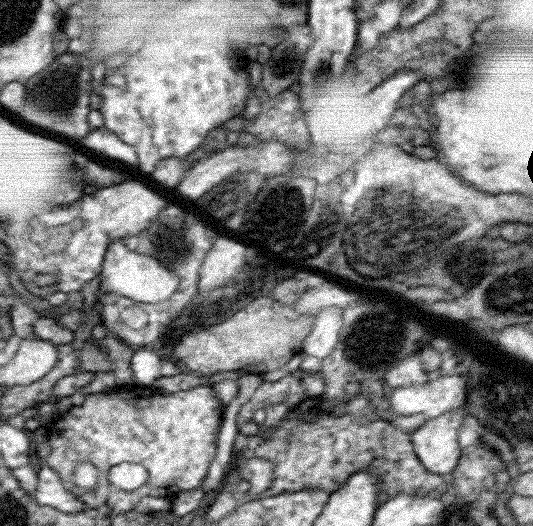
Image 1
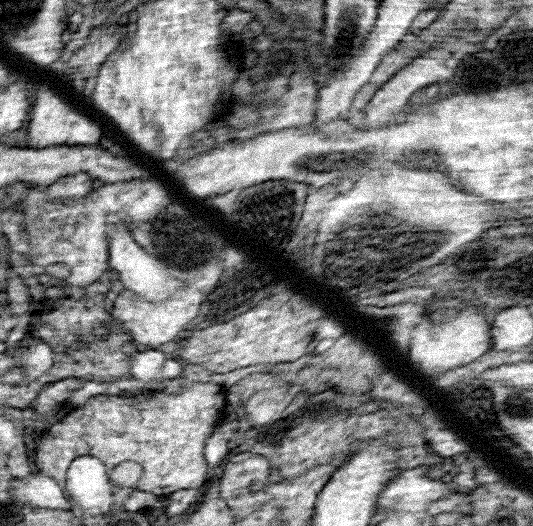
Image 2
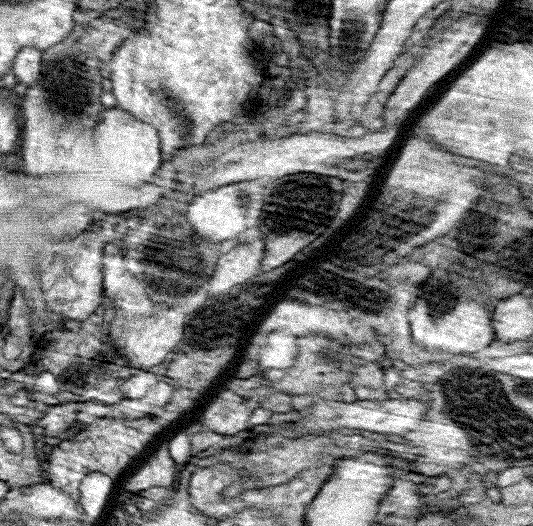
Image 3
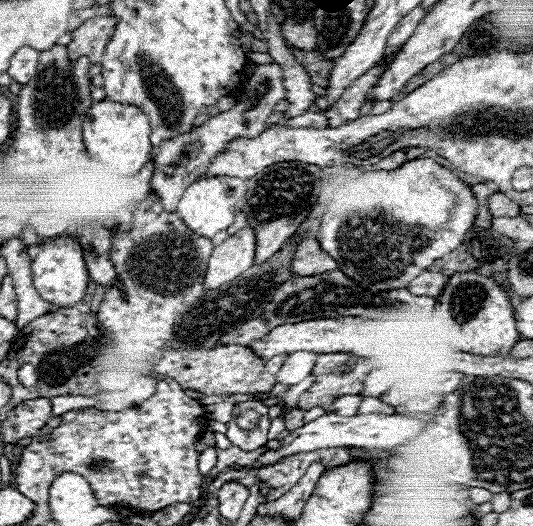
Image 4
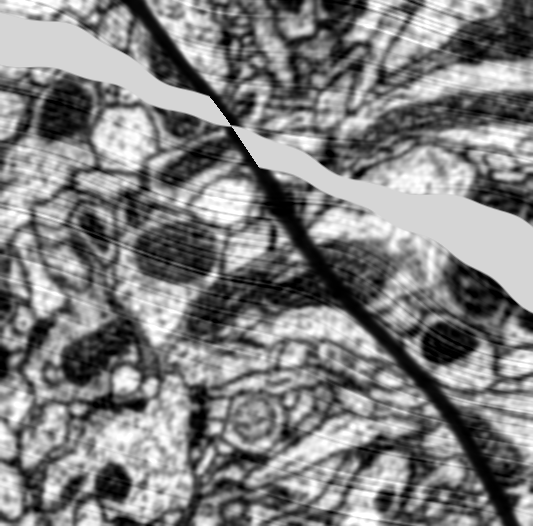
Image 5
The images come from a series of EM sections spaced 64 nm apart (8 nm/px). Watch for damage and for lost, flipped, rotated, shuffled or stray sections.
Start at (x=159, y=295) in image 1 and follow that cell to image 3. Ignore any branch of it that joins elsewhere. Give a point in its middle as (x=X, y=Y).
(x=120, y=285)

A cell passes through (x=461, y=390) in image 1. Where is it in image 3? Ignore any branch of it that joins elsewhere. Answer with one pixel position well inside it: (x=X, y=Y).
(x=395, y=417)

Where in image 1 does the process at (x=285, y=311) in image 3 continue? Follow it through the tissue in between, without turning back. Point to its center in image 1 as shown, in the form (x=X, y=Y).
(x=330, y=294)

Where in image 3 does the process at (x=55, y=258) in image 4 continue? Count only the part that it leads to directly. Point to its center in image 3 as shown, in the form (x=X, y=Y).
(x=80, y=297)

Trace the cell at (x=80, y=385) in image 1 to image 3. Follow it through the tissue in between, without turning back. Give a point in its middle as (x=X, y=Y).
(x=51, y=426)

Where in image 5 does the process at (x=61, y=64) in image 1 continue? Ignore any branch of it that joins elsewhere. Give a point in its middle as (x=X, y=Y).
(x=38, y=165)

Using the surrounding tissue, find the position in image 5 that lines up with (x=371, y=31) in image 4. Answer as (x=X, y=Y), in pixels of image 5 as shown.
(x=367, y=11)

